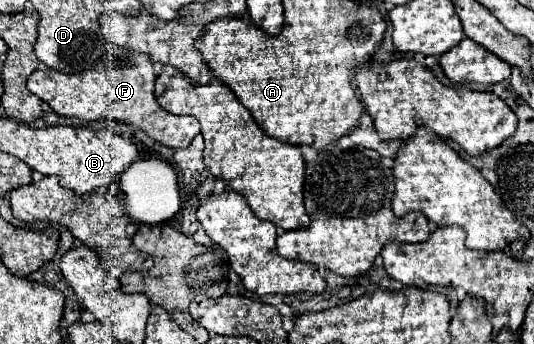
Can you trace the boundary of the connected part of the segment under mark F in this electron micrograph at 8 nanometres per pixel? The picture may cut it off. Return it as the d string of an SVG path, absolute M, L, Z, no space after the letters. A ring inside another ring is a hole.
M110 42L106 44L104 56L108 56L108 70L88 68L80 74L64 74L54 68L38 68L28 76L28 90L40 100L48 102L52 110L60 116L74 116L80 120L116 118L120 122L142 128L148 136L170 148L188 148L192 138L200 134L200 124L192 116L174 116L156 102L156 68L150 56L142 52L126 52L126 48L118 48Z

